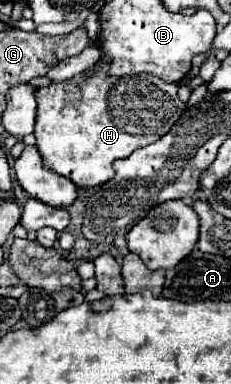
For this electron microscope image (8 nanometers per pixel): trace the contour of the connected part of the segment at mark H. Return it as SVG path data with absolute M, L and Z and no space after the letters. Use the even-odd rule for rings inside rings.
M105 67L95 69L95 71L89 71L89 77L85 77L85 75L75 75L75 77L67 79L67 81L63 81L63 83L53 83L53 85L49 85L49 87L41 87L41 89L37 91L37 123L35 123L35 137L37 137L37 143L35 143L35 147L37 147L37 151L39 151L41 159L43 159L43 165L45 165L47 169L51 169L53 173L71 179L77 187L97 187L97 185L107 183L107 181L115 175L113 161L125 159L125 157L129 157L135 149L155 143L155 141L161 139L161 137L173 127L173 123L179 119L179 115L181 115L183 109L185 109L185 103L177 97L177 89L179 89L177 83L167 83L167 81L163 81L163 79L159 79L159 77L155 77L155 75L125 75L123 79L115 79L113 75L109 75L109 71L107 71Z

